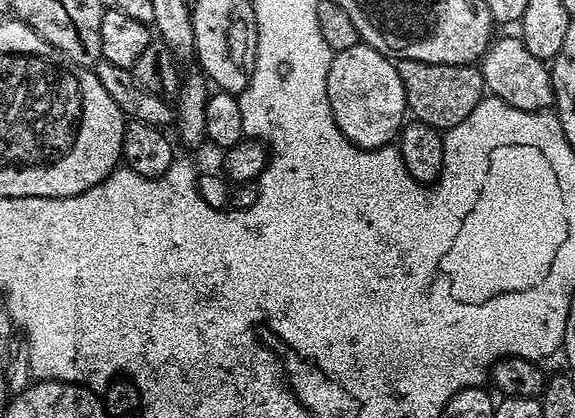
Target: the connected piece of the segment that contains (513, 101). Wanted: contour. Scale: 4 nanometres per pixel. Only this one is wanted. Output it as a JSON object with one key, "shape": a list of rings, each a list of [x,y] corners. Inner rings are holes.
{"shape":[[[497,36],[482,58],[482,72],[485,90],[491,96],[500,97],[510,107],[531,113],[542,113],[553,108],[556,96],[552,90],[551,68],[530,55],[519,36]]]}

